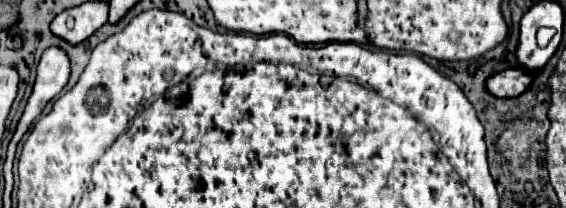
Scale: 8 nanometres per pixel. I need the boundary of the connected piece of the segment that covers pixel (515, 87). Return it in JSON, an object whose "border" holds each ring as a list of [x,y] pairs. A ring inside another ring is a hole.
{"border":[[[511,67],[495,73],[487,81],[487,89],[495,97],[517,97],[531,85],[533,77],[537,77],[537,71],[527,73],[523,67]]]}

